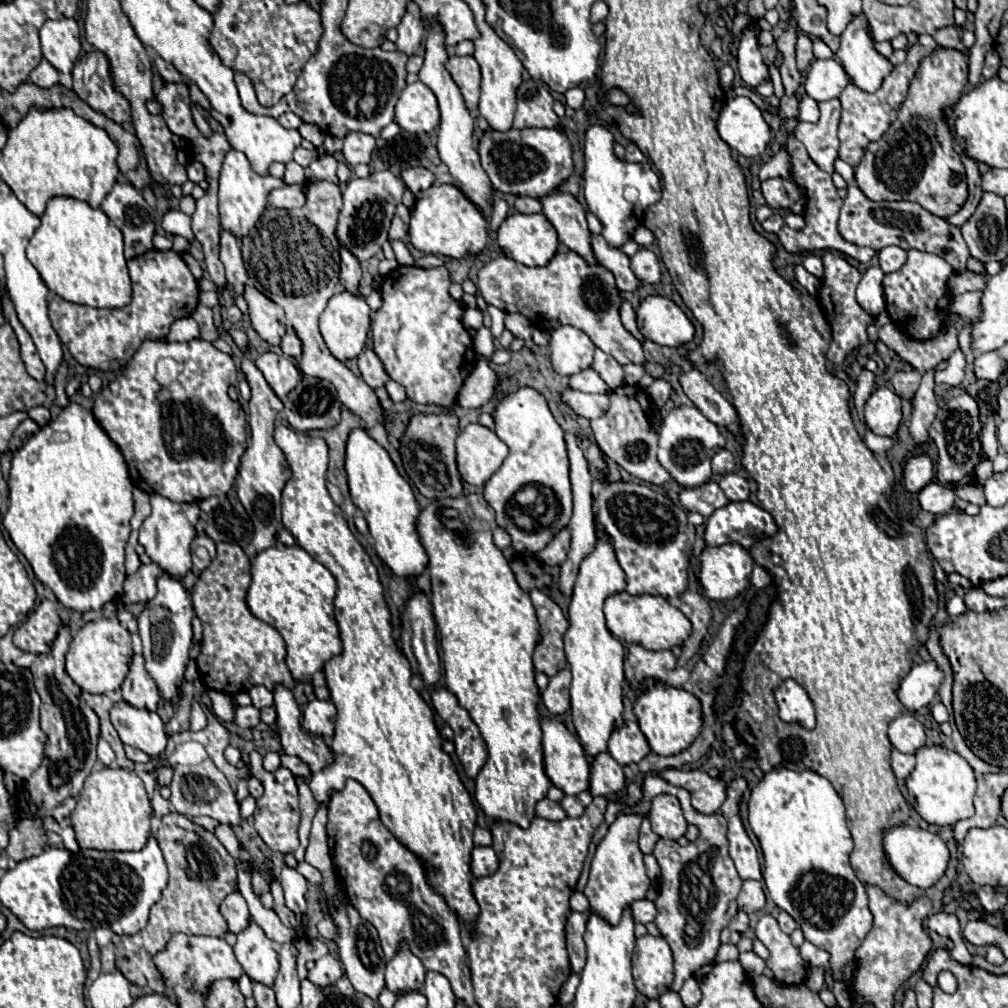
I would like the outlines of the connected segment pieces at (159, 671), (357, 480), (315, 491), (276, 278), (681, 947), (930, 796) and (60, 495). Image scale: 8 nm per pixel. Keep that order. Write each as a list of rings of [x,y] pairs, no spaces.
[[[162,570],[158,576],[158,594],[152,600],[148,600],[146,608],[138,616],[138,630],[144,644],[142,654],[146,660],[146,670],[156,680],[160,696],[164,700],[176,700],[180,696],[180,680],[184,678],[188,650],[192,646],[192,628],[190,628],[192,618],[194,618],[194,604],[182,580]]]
[[[354,428],[346,442],[344,466],[350,486],[350,498],[364,512],[370,534],[374,536],[374,548],[378,556],[394,570],[394,574],[402,578],[420,576],[428,566],[428,554],[416,530],[420,504],[414,498],[410,484],[398,474],[390,454],[366,430]]]
[[[278,424],[278,428],[274,430],[274,440],[282,448],[292,470],[292,478],[286,482],[282,490],[282,524],[292,532],[296,542],[312,558],[316,558],[332,572],[332,576],[338,582],[334,608],[344,650],[324,666],[330,700],[338,710],[334,738],[330,744],[332,762],[314,774],[310,790],[318,802],[326,802],[328,796],[338,792],[338,788],[342,788],[342,784],[348,778],[358,780],[376,802],[384,826],[424,862],[430,884],[438,890],[438,894],[446,898],[450,908],[460,916],[464,926],[470,930],[474,926],[474,916],[478,916],[478,904],[472,896],[470,886],[470,852],[474,848],[472,830],[476,826],[476,810],[472,806],[470,794],[464,788],[452,764],[452,758],[442,750],[442,738],[436,730],[430,706],[420,698],[420,694],[410,684],[410,664],[396,648],[396,642],[392,638],[390,612],[384,602],[376,566],[350,532],[344,512],[340,510],[340,506],[332,502],[326,490],[326,442],[322,438],[312,438],[308,434],[296,432],[284,424]]]
[[[308,182],[306,204],[296,210],[274,210],[266,208],[262,214],[258,228],[246,238],[246,270],[250,274],[250,282],[266,294],[270,300],[280,304],[286,312],[288,328],[292,328],[302,340],[304,352],[298,360],[302,372],[306,376],[330,380],[336,386],[340,402],[352,410],[364,424],[366,430],[382,424],[386,418],[386,410],[380,406],[376,392],[356,376],[346,364],[336,360],[320,330],[318,316],[324,312],[330,296],[334,296],[338,286],[338,238],[336,238],[336,222],[338,212],[342,208],[340,188],[330,182]]]
[[[646,776],[648,780],[644,780],[643,798],[634,806],[626,806],[612,802],[608,806],[608,812],[604,814],[604,824],[598,828],[598,832],[594,834],[594,840],[589,846],[588,854],[584,862],[584,870],[582,876],[576,884],[576,890],[583,892],[588,882],[589,872],[591,868],[592,858],[596,850],[596,844],[604,838],[610,825],[615,821],[616,816],[621,813],[636,813],[640,816],[648,814],[648,806],[652,804],[652,800],[658,794],[672,794],[680,800],[680,804],[684,806],[684,816],[690,824],[696,824],[700,830],[700,838],[696,842],[690,842],[688,846],[680,846],[674,840],[658,840],[652,856],[658,860],[660,868],[662,868],[662,880],[660,880],[660,896],[656,900],[656,908],[658,908],[658,916],[656,916],[656,926],[660,928],[664,940],[670,944],[672,954],[674,954],[674,984],[670,986],[672,990],[679,992],[682,988],[682,982],[690,976],[694,976],[702,966],[712,964],[714,956],[718,952],[720,946],[720,932],[722,928],[728,926],[730,918],[736,914],[738,906],[736,906],[736,898],[738,892],[742,888],[742,878],[738,876],[734,862],[728,854],[728,822],[720,812],[714,814],[700,814],[694,812],[694,808],[690,806],[690,792],[688,790],[680,790],[670,786],[668,782],[664,782],[658,776]]]
[[[922,746],[916,752],[916,768],[906,780],[908,792],[916,798],[914,810],[928,822],[936,826],[954,826],[962,818],[974,816],[974,790],[976,778],[970,764],[944,746]]]
[[[70,402],[54,420],[42,426],[12,458],[10,506],[2,520],[16,548],[26,556],[34,574],[68,610],[100,610],[108,600],[122,596],[124,546],[134,514],[132,480],[118,446],[98,426],[92,412]]]

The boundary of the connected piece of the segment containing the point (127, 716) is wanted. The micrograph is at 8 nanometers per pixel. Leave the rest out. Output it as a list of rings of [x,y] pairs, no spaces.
[[[120,700],[110,710],[110,720],[124,744],[144,750],[150,758],[158,758],[166,748],[164,722],[156,712],[134,708]]]

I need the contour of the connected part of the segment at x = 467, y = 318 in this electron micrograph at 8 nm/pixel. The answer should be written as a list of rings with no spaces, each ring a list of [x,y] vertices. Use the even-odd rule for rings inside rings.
[[[466,308],[462,322],[466,329],[478,330],[483,326],[483,314],[477,309]]]

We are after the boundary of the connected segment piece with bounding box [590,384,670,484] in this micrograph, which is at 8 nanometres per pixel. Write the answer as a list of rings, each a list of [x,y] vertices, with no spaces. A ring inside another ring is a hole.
[[[620,386],[610,392],[610,410],[600,416],[598,420],[592,420],[592,432],[602,448],[602,452],[622,466],[628,474],[632,474],[638,480],[650,482],[650,484],[664,484],[670,480],[670,474],[658,464],[656,450],[658,450],[658,434],[652,432],[648,426],[650,418],[650,398],[640,386]]]

